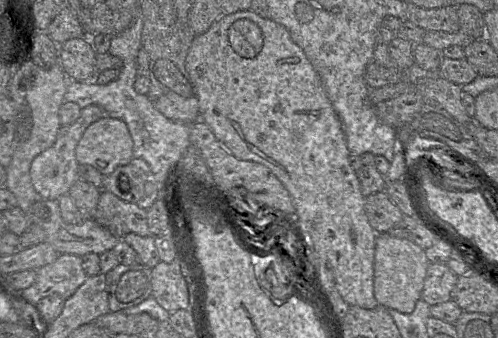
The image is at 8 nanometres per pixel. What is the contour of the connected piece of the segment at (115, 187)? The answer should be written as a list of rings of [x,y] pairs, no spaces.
[[[133,158],[127,165],[104,176],[102,184],[102,190],[145,210],[161,198],[162,188],[148,163],[141,158]]]

